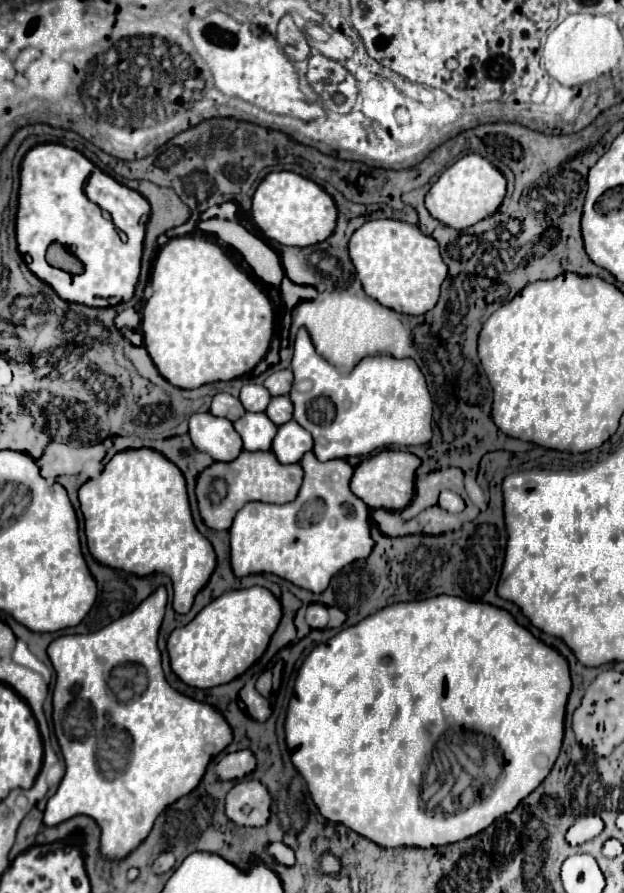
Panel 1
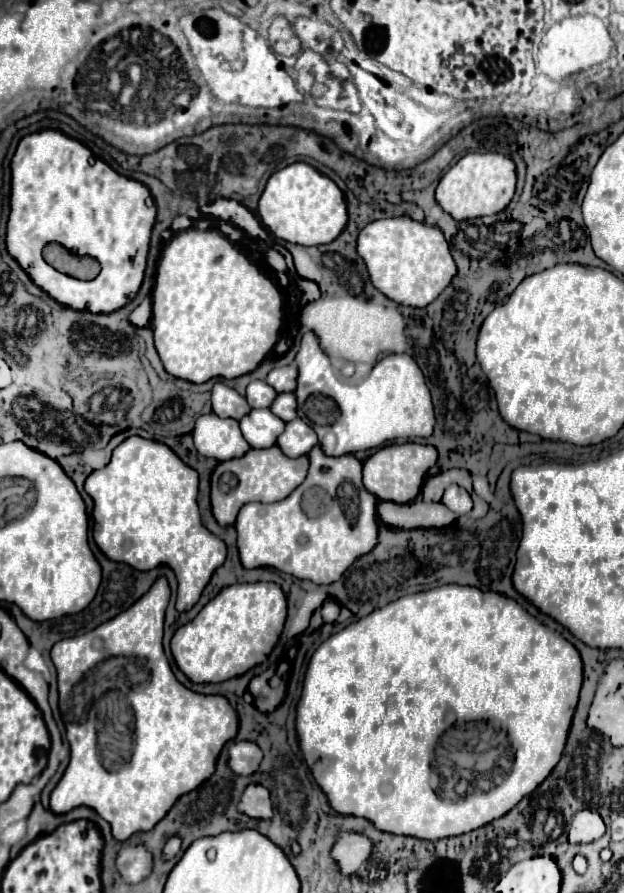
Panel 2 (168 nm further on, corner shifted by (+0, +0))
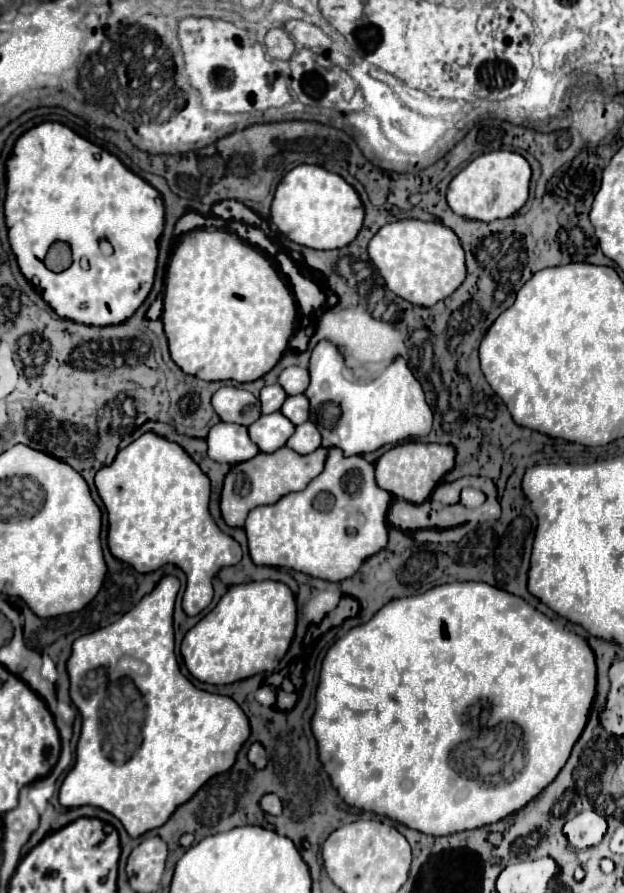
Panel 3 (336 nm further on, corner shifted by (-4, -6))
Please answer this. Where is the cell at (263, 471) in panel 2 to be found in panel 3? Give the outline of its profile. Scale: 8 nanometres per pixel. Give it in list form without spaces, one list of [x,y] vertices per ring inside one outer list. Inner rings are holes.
[[[280,447],[274,453],[258,453],[250,461],[244,461],[242,465],[234,465],[222,487],[222,499],[220,499],[220,509],[222,509],[222,519],[230,527],[242,527],[244,519],[250,509],[258,505],[272,505],[278,499],[282,499],[288,493],[302,491],[320,471],[324,469],[326,461],[326,449],[320,447],[310,455],[298,455],[288,447]]]

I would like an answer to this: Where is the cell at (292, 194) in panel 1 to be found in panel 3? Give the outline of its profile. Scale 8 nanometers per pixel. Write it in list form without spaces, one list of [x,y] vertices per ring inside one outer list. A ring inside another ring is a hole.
[[[298,165],[280,181],[270,207],[270,219],[290,241],[310,249],[340,249],[358,235],[364,209],[358,193],[336,173],[318,165]]]

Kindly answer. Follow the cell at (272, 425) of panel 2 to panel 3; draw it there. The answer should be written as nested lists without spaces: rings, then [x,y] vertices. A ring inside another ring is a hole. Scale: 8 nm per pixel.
[[[280,413],[262,415],[254,425],[248,427],[250,439],[258,445],[260,451],[272,453],[286,445],[288,437],[294,433],[294,425]]]

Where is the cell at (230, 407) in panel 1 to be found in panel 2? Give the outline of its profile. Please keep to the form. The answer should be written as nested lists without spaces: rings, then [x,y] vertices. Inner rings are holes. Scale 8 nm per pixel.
[[[216,383],[212,389],[212,409],[218,417],[232,417],[236,421],[252,411],[246,397],[242,397],[236,389],[226,387],[224,383]]]

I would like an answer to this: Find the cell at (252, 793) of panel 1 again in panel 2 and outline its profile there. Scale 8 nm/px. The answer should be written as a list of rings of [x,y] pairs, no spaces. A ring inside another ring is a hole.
[[[250,783],[240,799],[238,809],[254,819],[270,819],[272,817],[272,801],[270,801],[268,789],[258,783]]]

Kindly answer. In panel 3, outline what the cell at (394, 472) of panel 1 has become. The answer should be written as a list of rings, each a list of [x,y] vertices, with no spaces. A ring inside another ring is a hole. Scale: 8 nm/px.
[[[410,441],[386,451],[376,461],[374,467],[376,467],[376,483],[380,489],[410,503],[422,503],[430,497],[436,483],[454,467],[454,447]]]

